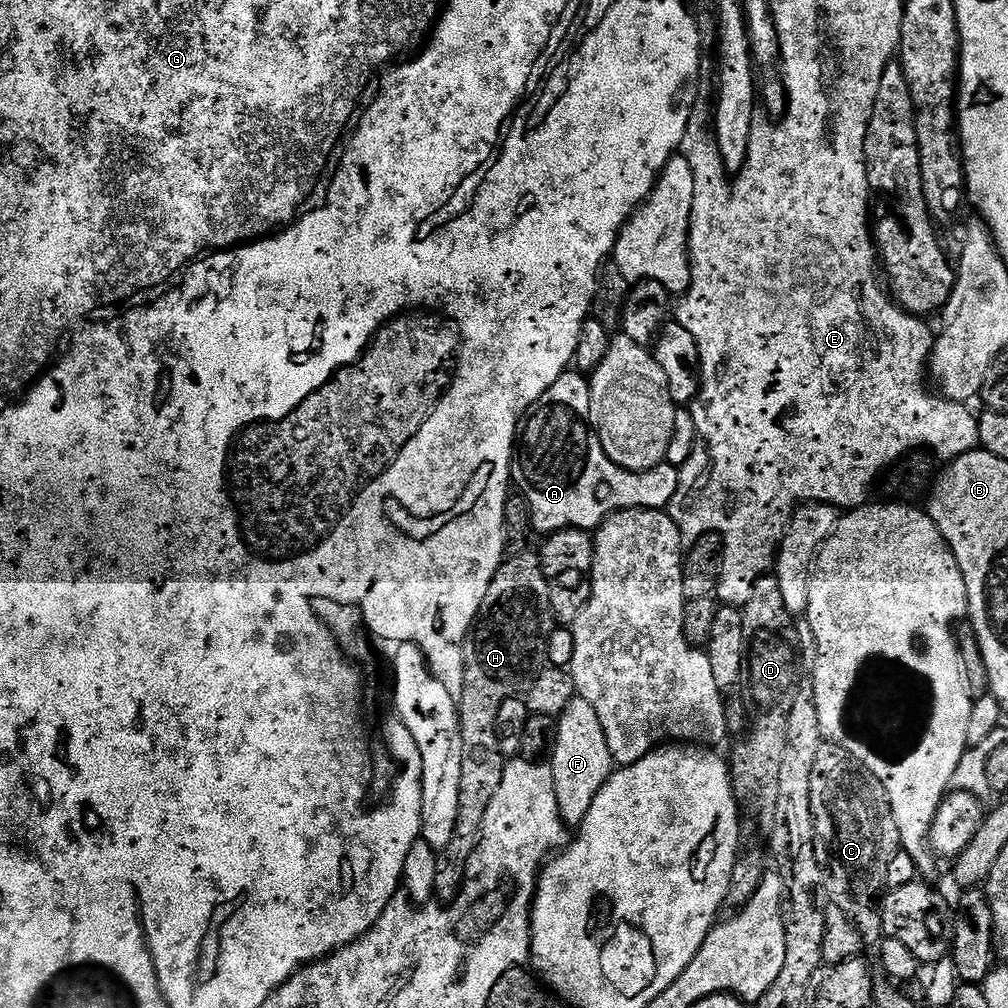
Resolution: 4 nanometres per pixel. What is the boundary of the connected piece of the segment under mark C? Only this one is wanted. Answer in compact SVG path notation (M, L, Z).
M826 742L818 750L814 774L810 774L810 806L814 814L816 861L824 875L823 895L832 899L829 900L831 907L842 910L856 923L865 949L879 949L881 940L885 939L878 905L886 888L886 870L890 870L894 854L902 850L898 822L894 822L890 798L876 774L866 770L866 766L862 766L862 762L858 762L850 750L842 750L842 746Z

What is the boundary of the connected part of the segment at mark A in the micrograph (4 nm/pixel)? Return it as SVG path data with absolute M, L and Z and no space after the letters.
M569 370L563 372L558 378L558 382L554 382L554 386L550 386L550 390L546 390L542 394L542 398L538 398L538 402L533 404L527 413L526 419L522 424L522 431L518 436L518 455L514 460L514 484L518 487L519 495L530 506L532 511L532 526L537 533L551 534L561 532L567 528L582 528L585 530L595 530L616 512L624 512L628 508L659 508L667 509L668 504L674 498L674 494L678 490L678 482L680 481L680 468L675 464L663 463L657 468L651 468L645 472L631 472L625 468L618 467L614 462L610 462L610 458L606 458L606 450L602 450L602 442L597 438L595 432L592 431L592 425L589 424L590 418L590 383L579 371Z

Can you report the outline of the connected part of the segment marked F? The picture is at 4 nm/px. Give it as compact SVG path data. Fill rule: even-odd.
M576 695L570 706L566 706L564 713L557 719L556 744L550 753L550 767L560 816L569 829L579 829L594 798L598 798L598 790L606 786L614 771L614 761L610 746L606 746L602 722L598 722L594 706L590 706L590 702L586 702L581 696Z

